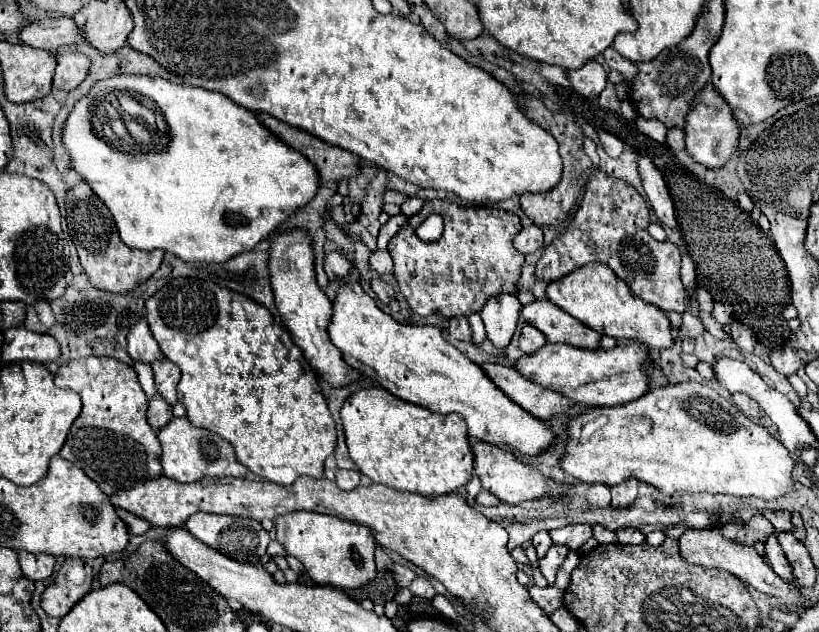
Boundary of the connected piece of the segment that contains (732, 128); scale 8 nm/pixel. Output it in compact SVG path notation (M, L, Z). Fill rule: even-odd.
M705 86L705 90L701 90L687 114L687 122L685 122L685 144L687 144L687 152L689 156L699 162L701 166L709 168L709 170L717 170L721 166L725 166L731 156L737 150L739 144L739 126L727 106L727 102L713 90L713 86Z

